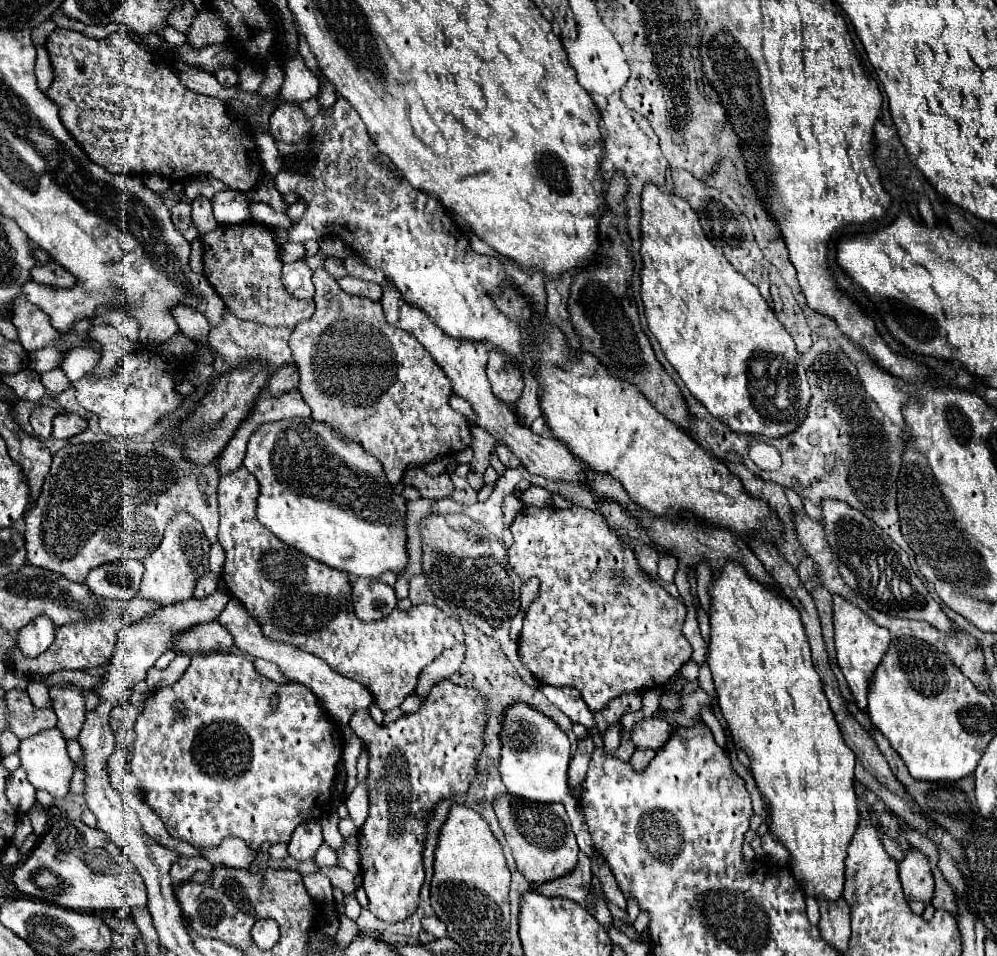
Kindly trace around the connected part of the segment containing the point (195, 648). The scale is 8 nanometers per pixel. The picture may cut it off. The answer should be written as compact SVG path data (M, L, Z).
M212 620L210 624L198 624L180 632L174 640L174 652L228 652L232 648L232 636Z

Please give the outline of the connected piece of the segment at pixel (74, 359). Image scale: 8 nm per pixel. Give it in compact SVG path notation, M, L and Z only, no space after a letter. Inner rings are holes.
M72 349L65 357L61 368L71 382L88 375L98 364L98 352L92 349Z

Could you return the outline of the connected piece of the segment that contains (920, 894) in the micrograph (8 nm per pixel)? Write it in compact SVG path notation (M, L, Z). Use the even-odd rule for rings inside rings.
M918 848L906 852L904 860L898 864L898 876L908 900L922 900L924 904L932 902L934 878L930 862Z

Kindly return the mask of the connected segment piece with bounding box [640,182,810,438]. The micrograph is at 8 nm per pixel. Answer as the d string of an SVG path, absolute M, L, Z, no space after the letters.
M646 182L640 204L640 296L648 328L660 342L666 360L680 374L686 388L708 408L708 412L728 424L734 432L760 434L766 438L780 438L788 434L804 420L810 402L806 372L790 334L774 316L758 288L736 272L726 256L712 246L700 226L696 210L692 210L684 198Z

